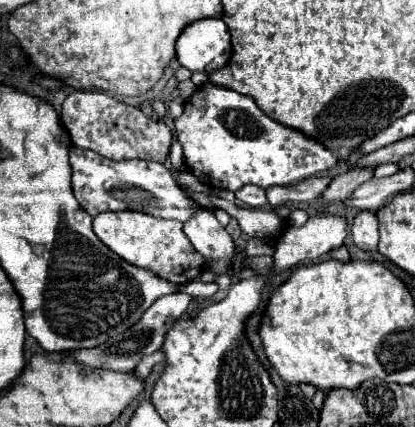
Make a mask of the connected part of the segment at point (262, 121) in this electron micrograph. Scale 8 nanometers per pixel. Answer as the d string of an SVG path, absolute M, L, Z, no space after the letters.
M213 83L197 87L191 99L185 101L183 115L175 119L175 131L183 145L185 165L207 187L237 191L247 183L263 189L271 185L291 185L323 169L331 169L339 161L337 153L329 153L327 147L299 133L299 129L265 117L253 97Z

